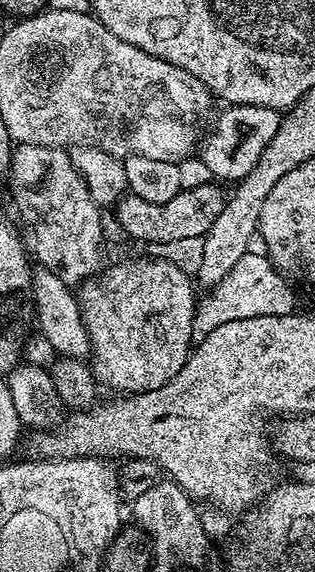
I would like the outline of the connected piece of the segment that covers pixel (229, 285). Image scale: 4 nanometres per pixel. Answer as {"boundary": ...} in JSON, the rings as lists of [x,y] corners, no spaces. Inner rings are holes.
{"boundary":[[[247,251],[236,262],[235,268],[228,272],[224,282],[213,287],[207,294],[208,302],[197,305],[194,315],[194,337],[199,343],[206,339],[208,332],[215,331],[222,324],[232,323],[233,320],[252,319],[253,316],[288,315],[295,311],[296,300],[285,278],[263,253]]]}

